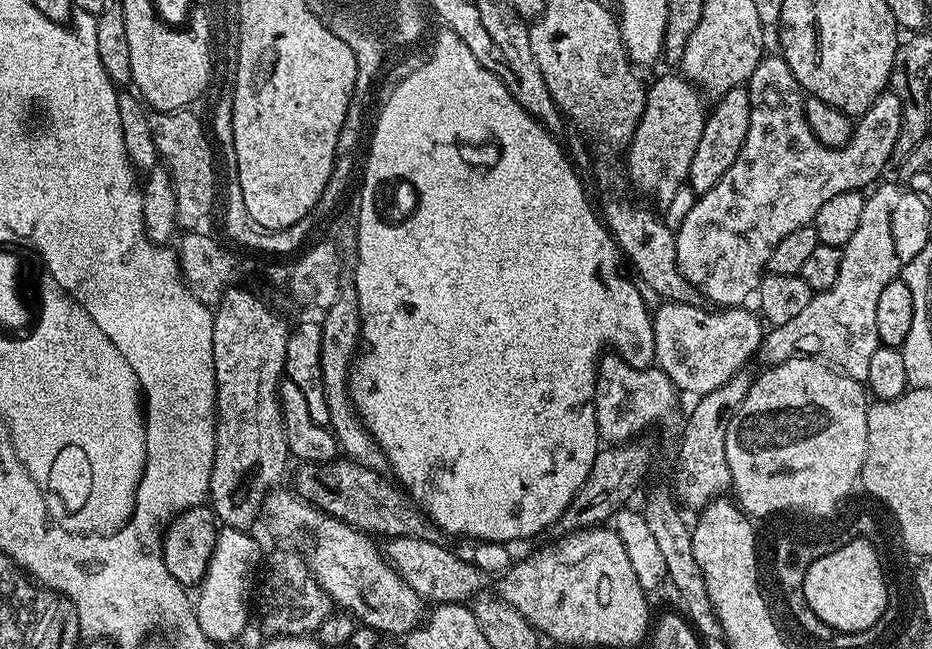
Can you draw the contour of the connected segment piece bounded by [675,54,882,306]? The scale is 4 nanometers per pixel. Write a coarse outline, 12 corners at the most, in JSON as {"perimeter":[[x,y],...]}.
{"perimeter":[[779,54],[746,85],[734,166],[675,233],[716,306],[757,295],[786,234],[882,173],[818,142]]}

